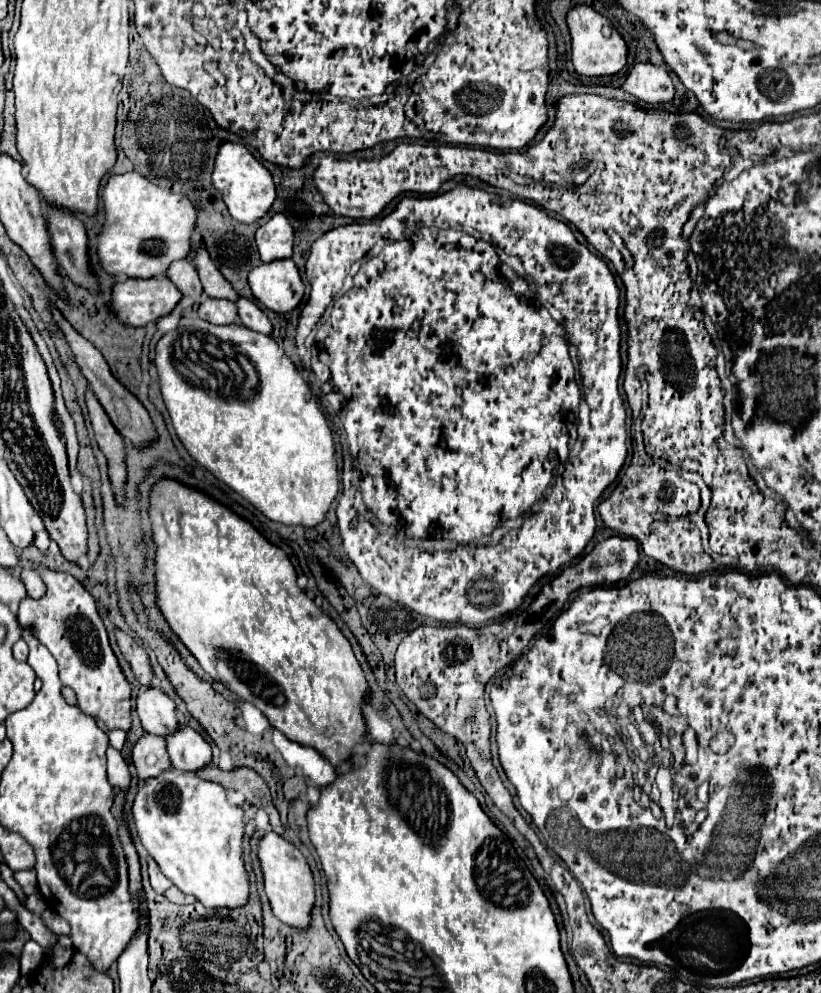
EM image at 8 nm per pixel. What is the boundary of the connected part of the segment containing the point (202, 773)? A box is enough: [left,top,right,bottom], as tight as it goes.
[196,764,284,836]

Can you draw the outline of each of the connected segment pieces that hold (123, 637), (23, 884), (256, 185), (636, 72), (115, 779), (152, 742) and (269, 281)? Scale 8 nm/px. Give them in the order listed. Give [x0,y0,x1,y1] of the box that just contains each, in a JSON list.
[[114,628,154,686],[14,870,36,896],[212,142,276,224],[622,64,674,102],[106,746,131,790],[132,732,170,780],[248,258,304,314]]

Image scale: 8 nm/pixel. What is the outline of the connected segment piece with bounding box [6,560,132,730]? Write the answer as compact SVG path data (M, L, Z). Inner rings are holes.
M20 560L18 566L6 568L6 572L20 580L24 568L40 574L42 582L46 584L46 594L38 600L30 596L22 598L18 622L22 626L32 626L36 638L58 660L60 680L64 686L76 692L76 706L84 714L92 718L100 718L108 726L108 730L114 730L114 728L128 730L132 724L130 684L126 682L120 670L120 664L108 644L108 634L102 624L102 618L98 616L92 594L72 574L52 570L32 560Z

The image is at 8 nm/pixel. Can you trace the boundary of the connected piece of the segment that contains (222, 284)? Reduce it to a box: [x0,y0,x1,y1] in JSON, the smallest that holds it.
[192,246,236,302]

